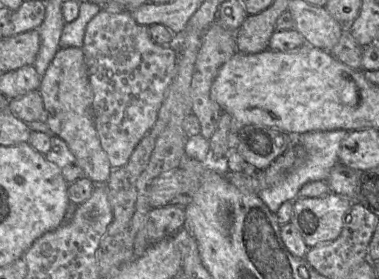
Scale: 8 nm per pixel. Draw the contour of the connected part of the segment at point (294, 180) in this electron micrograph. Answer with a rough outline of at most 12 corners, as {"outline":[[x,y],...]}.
{"outline":[[345,130],[293,137],[304,161],[258,192],[274,214],[308,182],[326,181]]}

